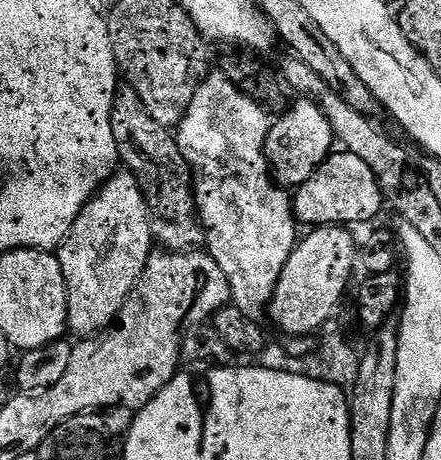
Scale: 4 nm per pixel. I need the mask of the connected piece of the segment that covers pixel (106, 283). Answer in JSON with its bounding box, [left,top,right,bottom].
[56,170,154,338]

